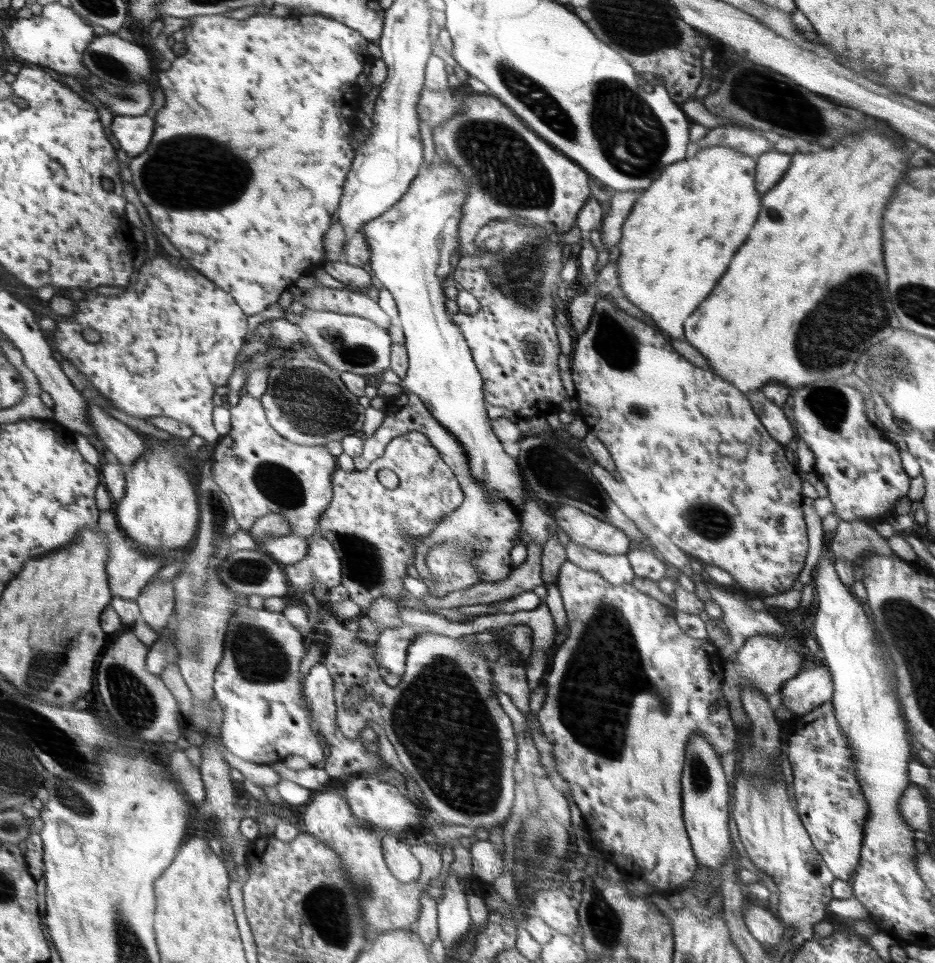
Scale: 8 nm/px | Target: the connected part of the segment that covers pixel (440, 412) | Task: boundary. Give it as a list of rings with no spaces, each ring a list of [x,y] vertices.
[[[435,160],[428,168],[420,169],[418,176],[411,182],[410,188],[401,200],[387,213],[369,221],[360,232],[371,248],[370,266],[382,286],[392,293],[402,323],[408,368],[407,376],[399,385],[404,391],[409,390],[419,396],[431,414],[463,443],[470,457],[470,469],[474,477],[486,487],[487,494],[494,496],[494,499],[499,494],[517,511],[523,504],[524,492],[520,480],[522,474],[518,474],[516,462],[502,450],[498,442],[499,438],[496,438],[491,419],[487,415],[488,402],[483,390],[483,375],[476,366],[474,354],[465,335],[459,326],[456,326],[456,322],[446,316],[448,310],[444,306],[446,298],[442,287],[448,274],[455,272],[460,260],[458,230],[465,217],[464,205],[467,200],[466,190],[468,190],[462,176],[456,172],[460,172],[459,167],[452,162],[441,162],[441,160]]]

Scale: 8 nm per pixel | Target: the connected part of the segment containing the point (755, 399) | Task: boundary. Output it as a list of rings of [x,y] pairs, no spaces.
[[[752,392],[748,398],[752,398],[752,406],[756,406],[756,414],[764,418],[764,426],[768,426],[772,438],[778,438],[785,445],[796,438],[795,427],[776,404],[766,400],[760,392]]]

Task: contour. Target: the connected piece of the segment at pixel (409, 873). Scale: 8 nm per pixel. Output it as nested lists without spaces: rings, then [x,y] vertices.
[[[387,835],[384,836],[383,851],[387,866],[400,882],[418,881],[422,874],[422,863],[412,854],[411,845],[397,836]]]

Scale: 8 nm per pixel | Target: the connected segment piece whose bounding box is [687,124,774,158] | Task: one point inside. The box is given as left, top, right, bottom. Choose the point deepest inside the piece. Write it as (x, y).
(750, 141)

